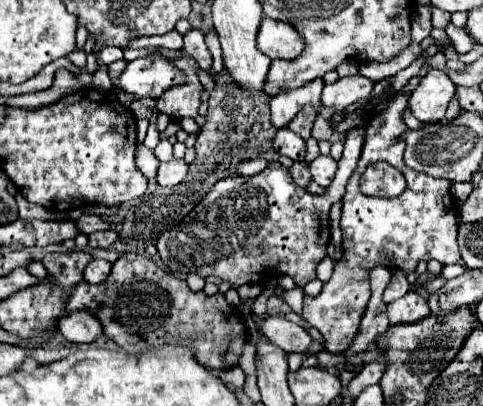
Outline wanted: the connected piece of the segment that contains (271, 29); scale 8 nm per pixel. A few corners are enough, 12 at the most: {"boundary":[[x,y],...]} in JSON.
{"boundary":[[263,18],[257,48],[293,60],[303,40],[291,24]]}

